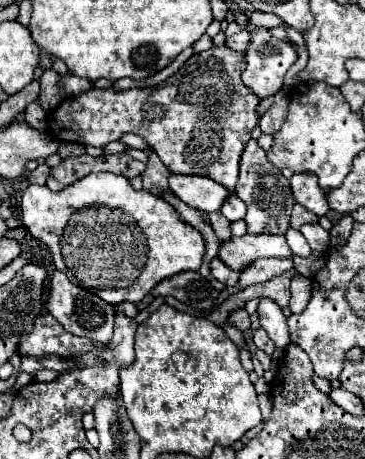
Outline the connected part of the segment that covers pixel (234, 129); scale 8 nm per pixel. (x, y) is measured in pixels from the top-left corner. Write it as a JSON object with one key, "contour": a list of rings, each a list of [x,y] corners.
{"contour":[[[227,46],[211,48],[207,52],[193,54],[167,82],[159,86],[119,92],[113,88],[91,88],[75,98],[65,98],[53,114],[47,114],[47,131],[61,142],[77,142],[85,146],[105,146],[109,142],[121,140],[121,136],[127,132],[139,134],[173,174],[207,176],[233,192],[237,186],[241,152],[251,138],[251,130],[259,124],[259,116],[255,112],[259,98],[243,84],[243,66],[245,54],[233,52]]]}

